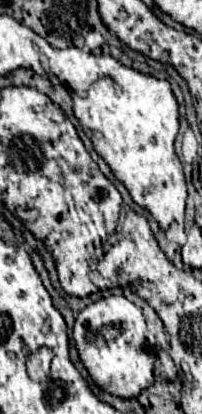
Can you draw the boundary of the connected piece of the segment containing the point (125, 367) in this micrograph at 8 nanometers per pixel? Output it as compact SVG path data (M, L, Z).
M107 296L83 308L75 318L73 340L91 380L107 394L137 398L155 382L157 356L149 352L143 312L125 296Z

